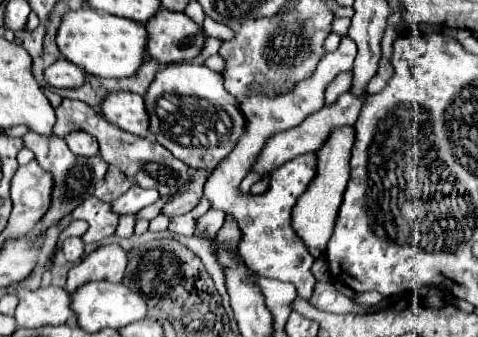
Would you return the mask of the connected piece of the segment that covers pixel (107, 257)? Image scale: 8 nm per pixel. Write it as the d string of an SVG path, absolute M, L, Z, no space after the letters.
M118 243L102 245L68 271L66 289L74 291L88 281L120 283L126 269L126 251Z

